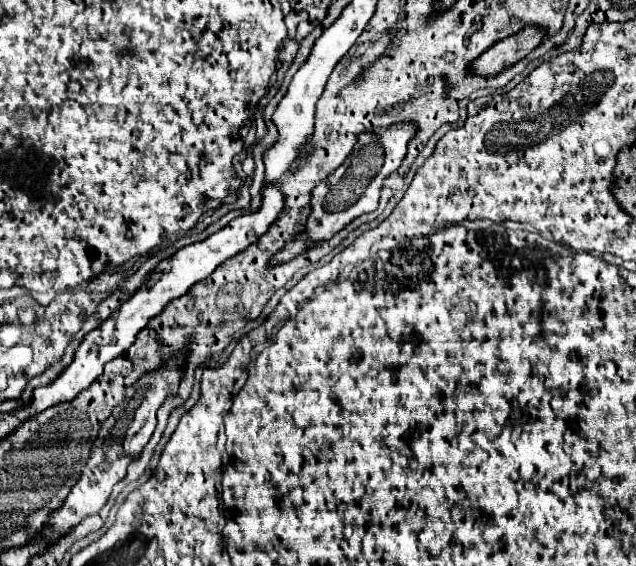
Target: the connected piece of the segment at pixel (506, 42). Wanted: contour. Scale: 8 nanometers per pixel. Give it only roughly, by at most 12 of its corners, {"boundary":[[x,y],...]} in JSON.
{"boundary":[[526,27],[476,57],[468,71],[496,77],[524,59],[544,31]]}

